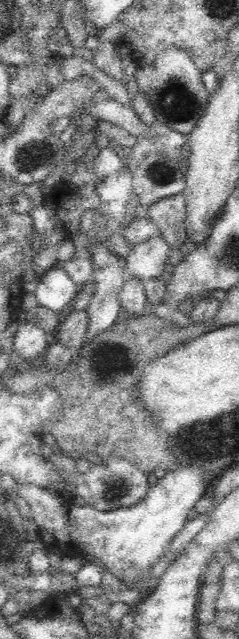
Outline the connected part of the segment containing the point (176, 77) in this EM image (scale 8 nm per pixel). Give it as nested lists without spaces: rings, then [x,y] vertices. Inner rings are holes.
[[[167,49],[167,51],[163,51],[163,53],[155,59],[151,67],[138,66],[134,76],[137,80],[139,91],[143,92],[143,96],[145,96],[149,100],[149,104],[153,106],[156,122],[178,131],[183,135],[188,135],[191,133],[191,130],[195,129],[195,125],[199,123],[199,119],[201,119],[201,115],[203,115],[210,98],[210,94],[206,91],[203,83],[202,73],[203,72],[196,67],[193,59],[185,51],[181,49]]]

